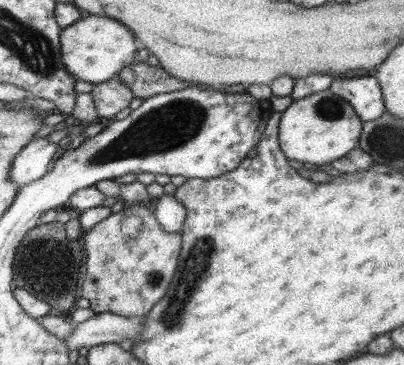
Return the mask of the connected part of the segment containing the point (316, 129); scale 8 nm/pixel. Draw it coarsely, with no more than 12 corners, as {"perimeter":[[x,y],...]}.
{"perimeter":[[331,89],[293,101],[278,126],[289,160],[331,164],[363,121]]}

